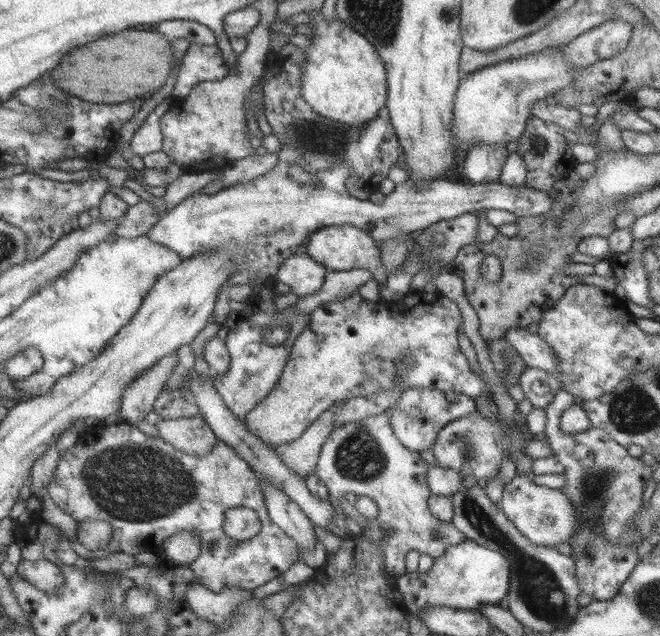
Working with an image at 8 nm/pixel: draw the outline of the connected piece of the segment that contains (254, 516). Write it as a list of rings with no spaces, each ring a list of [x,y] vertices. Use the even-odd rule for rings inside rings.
[[[248,507],[233,508],[227,512],[226,529],[236,540],[250,540],[262,532],[262,517],[257,510]]]

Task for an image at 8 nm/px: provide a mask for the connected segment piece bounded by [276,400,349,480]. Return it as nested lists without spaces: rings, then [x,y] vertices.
[[[341,400],[338,405],[320,416],[298,440],[286,442],[276,448],[284,462],[292,467],[292,471],[302,475],[306,480],[310,475],[318,473],[318,465],[326,441],[336,430],[336,414],[341,412],[348,402],[349,400]]]

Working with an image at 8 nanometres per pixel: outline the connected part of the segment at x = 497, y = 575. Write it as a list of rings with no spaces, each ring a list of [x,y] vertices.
[[[467,539],[451,545],[442,556],[435,559],[427,572],[416,571],[399,576],[398,586],[403,593],[407,612],[413,616],[419,617],[428,605],[476,611],[482,605],[499,604],[508,594],[510,567],[500,552]]]

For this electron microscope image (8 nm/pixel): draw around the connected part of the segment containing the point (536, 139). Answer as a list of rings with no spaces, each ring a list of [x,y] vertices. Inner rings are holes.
[[[531,116],[519,143],[517,152],[523,157],[528,170],[529,178],[525,184],[536,191],[549,192],[556,180],[566,179],[576,169],[577,161],[573,158],[571,149],[579,143],[579,140],[563,127]]]

